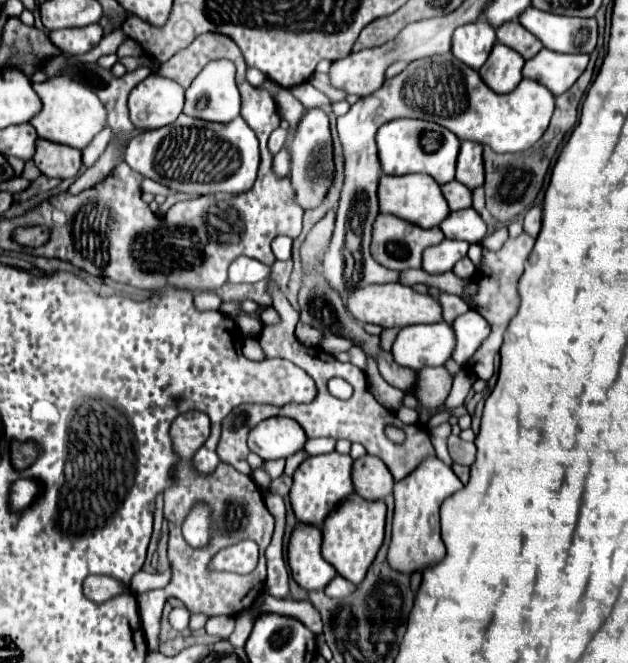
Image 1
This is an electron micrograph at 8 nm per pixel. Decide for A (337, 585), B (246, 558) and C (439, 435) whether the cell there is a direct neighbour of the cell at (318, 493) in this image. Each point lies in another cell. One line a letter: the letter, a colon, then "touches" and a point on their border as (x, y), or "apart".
A: apart
B: apart
C: apart

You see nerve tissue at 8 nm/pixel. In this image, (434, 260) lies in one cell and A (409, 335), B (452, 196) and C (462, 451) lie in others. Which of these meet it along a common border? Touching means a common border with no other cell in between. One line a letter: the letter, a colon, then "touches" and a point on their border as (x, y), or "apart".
A: apart
B: apart
C: apart

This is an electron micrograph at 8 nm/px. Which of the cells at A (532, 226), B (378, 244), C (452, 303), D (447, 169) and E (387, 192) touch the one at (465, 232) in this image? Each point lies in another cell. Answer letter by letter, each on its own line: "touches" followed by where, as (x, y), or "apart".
A: apart
B: touches (441, 231)
C: apart
D: apart
E: touches (443, 219)

